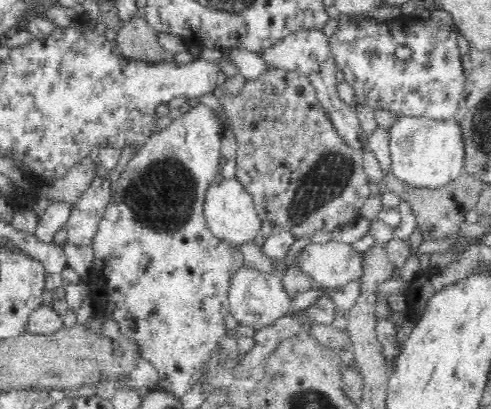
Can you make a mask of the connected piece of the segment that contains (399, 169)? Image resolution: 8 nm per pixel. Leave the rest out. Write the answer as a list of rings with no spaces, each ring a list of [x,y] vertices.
[[[398,117],[389,134],[393,174],[403,183],[414,187],[445,188],[464,177],[465,140],[455,118]]]

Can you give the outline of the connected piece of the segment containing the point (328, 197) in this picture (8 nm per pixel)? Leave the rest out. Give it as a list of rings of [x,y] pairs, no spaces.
[[[269,66],[268,70],[257,79],[247,79],[246,85],[240,92],[236,100],[230,103],[228,99],[222,99],[222,106],[231,118],[232,131],[237,138],[238,148],[235,161],[237,162],[236,175],[240,182],[245,184],[248,192],[252,195],[256,214],[261,220],[270,220],[273,226],[278,226],[284,231],[290,232],[295,239],[304,239],[306,236],[312,236],[317,231],[334,231],[337,227],[351,225],[360,218],[360,209],[364,207],[364,201],[370,196],[367,185],[369,183],[367,175],[362,167],[362,153],[348,146],[340,136],[335,136],[335,130],[328,116],[324,114],[321,103],[315,97],[315,88],[310,79],[301,73],[301,70],[281,69],[279,66]]]

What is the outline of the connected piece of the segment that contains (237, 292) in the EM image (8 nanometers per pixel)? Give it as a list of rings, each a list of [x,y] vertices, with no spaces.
[[[245,261],[234,270],[229,282],[227,294],[229,312],[239,324],[249,325],[255,330],[270,325],[277,318],[291,311],[292,298],[284,286],[283,278],[270,272],[254,268]]]

